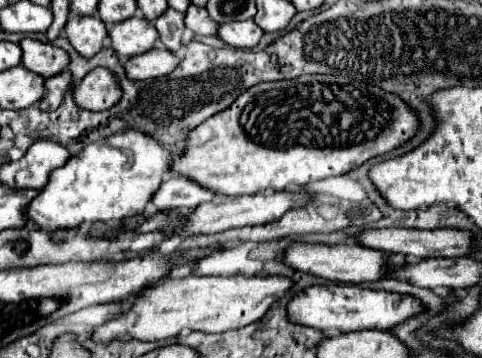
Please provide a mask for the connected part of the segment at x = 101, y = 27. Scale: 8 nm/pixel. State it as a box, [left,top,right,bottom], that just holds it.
[66,16,108,58]

